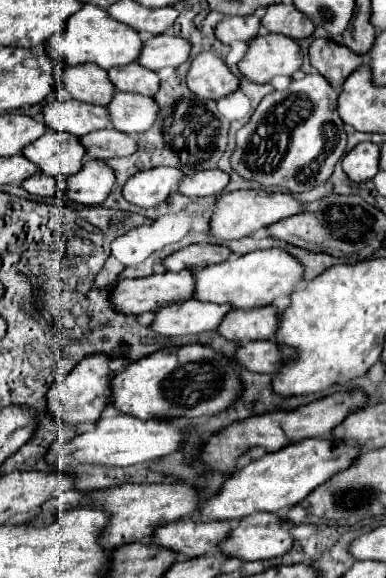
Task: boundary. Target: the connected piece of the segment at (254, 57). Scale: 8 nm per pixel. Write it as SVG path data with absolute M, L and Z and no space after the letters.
M258 34L238 62L240 72L256 84L266 84L278 74L292 76L300 66L302 52L298 42L282 34Z

